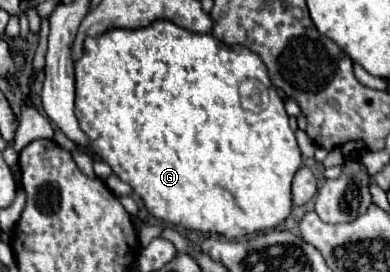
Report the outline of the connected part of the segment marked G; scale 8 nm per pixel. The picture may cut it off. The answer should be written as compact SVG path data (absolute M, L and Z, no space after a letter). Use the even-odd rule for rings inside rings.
M153 21L143 29L109 29L99 37L87 37L83 45L83 57L75 63L75 109L81 129L91 139L91 147L97 155L109 163L113 173L129 183L133 191L143 199L147 211L167 223L181 225L185 229L197 229L203 233L219 233L227 239L245 237L263 229L277 227L291 213L291 181L303 163L301 151L295 141L295 133L289 127L289 117L285 113L279 95L271 95L271 81L267 77L267 67L251 49L241 45L225 45L213 35L191 33L173 21Z

